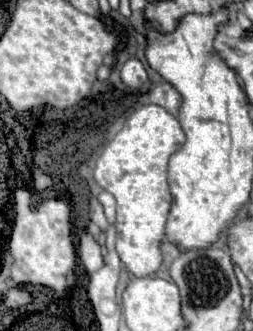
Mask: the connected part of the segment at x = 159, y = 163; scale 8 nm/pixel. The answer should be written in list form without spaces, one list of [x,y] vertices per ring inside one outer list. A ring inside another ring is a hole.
[[[145,104],[123,124],[121,132],[103,150],[95,166],[95,182],[117,200],[117,254],[135,276],[153,276],[161,266],[161,240],[171,208],[167,162],[185,144],[185,132],[175,116],[157,104]]]

